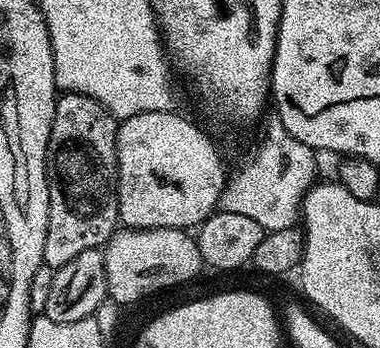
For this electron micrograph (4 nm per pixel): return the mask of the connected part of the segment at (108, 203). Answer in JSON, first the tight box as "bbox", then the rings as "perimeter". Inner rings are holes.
{"bbox":[43,93,120,271],"perimeter":[[[63,93],[56,104],[56,112],[52,120],[52,132],[48,140],[46,149],[46,179],[48,180],[48,232],[44,236],[44,256],[43,263],[51,266],[54,271],[60,269],[68,260],[76,260],[80,252],[97,250],[105,247],[106,243],[119,229],[120,219],[118,217],[118,153],[116,152],[116,140],[118,139],[119,119],[110,115],[110,109],[104,104],[100,104],[95,98],[90,98],[86,94]]]}

